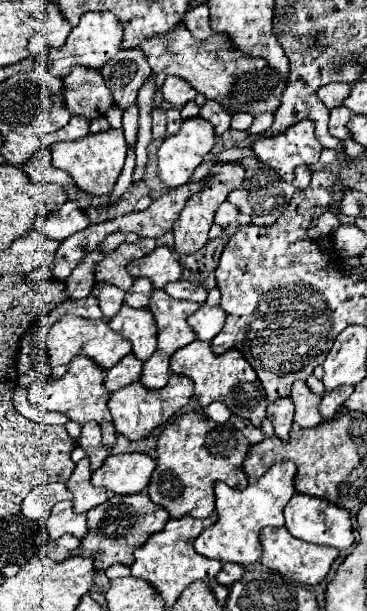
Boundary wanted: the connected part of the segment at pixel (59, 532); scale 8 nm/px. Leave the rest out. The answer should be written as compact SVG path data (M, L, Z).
M72 501L56 503L52 515L44 521L44 525L46 525L48 533L50 533L50 539L62 537L66 533L82 539L88 533L88 529L86 529L86 515L74 513Z

